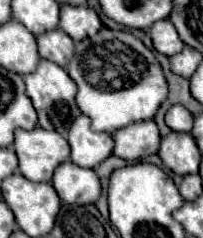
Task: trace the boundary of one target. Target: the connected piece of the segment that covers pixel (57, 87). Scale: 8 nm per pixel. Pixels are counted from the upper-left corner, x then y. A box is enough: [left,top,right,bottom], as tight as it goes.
[23,60,81,134]

